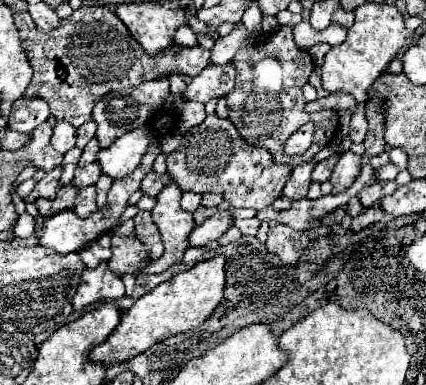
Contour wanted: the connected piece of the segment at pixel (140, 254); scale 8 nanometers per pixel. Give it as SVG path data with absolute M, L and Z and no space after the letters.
M127 220L119 228L115 228L111 238L111 250L113 256L107 264L117 276L137 274L149 260L149 256L145 254L145 246L135 234L133 220Z

